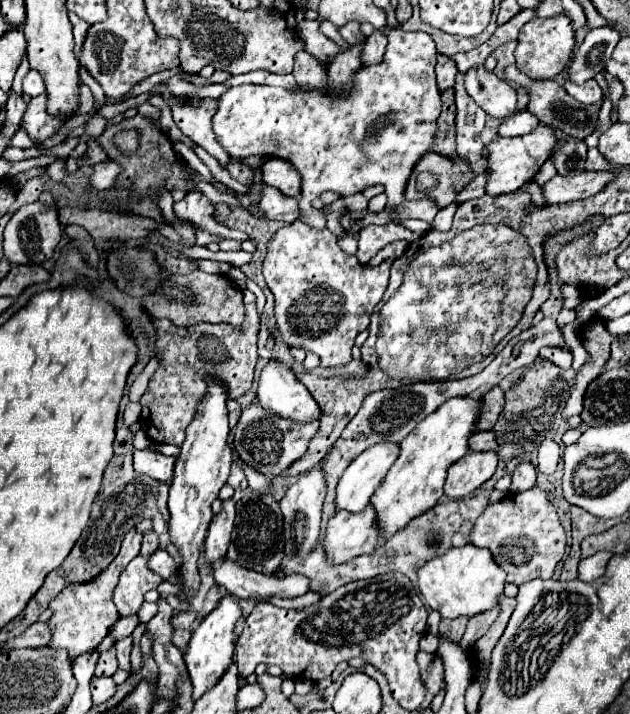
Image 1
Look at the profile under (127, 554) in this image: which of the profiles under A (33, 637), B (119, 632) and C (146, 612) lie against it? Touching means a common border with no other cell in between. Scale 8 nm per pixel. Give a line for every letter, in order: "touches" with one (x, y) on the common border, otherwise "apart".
A: touches (51, 633)
B: touches (112, 625)
C: apart

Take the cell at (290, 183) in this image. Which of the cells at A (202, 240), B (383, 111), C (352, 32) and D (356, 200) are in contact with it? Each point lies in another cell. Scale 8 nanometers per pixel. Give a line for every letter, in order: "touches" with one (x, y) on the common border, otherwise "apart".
A: apart
B: touches (294, 168)
C: apart
D: apart

